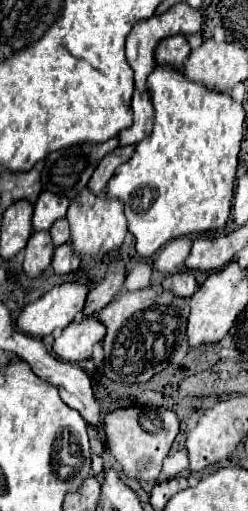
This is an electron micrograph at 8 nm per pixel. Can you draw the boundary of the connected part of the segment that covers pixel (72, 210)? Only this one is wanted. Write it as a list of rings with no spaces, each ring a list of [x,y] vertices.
[[[87,186],[81,190],[81,194],[75,196],[67,210],[67,220],[71,224],[71,246],[77,254],[85,254],[91,258],[105,256],[107,252],[117,250],[123,244],[123,238],[127,234],[127,220],[123,214],[123,202],[119,198],[111,198],[105,192],[93,194]]]

